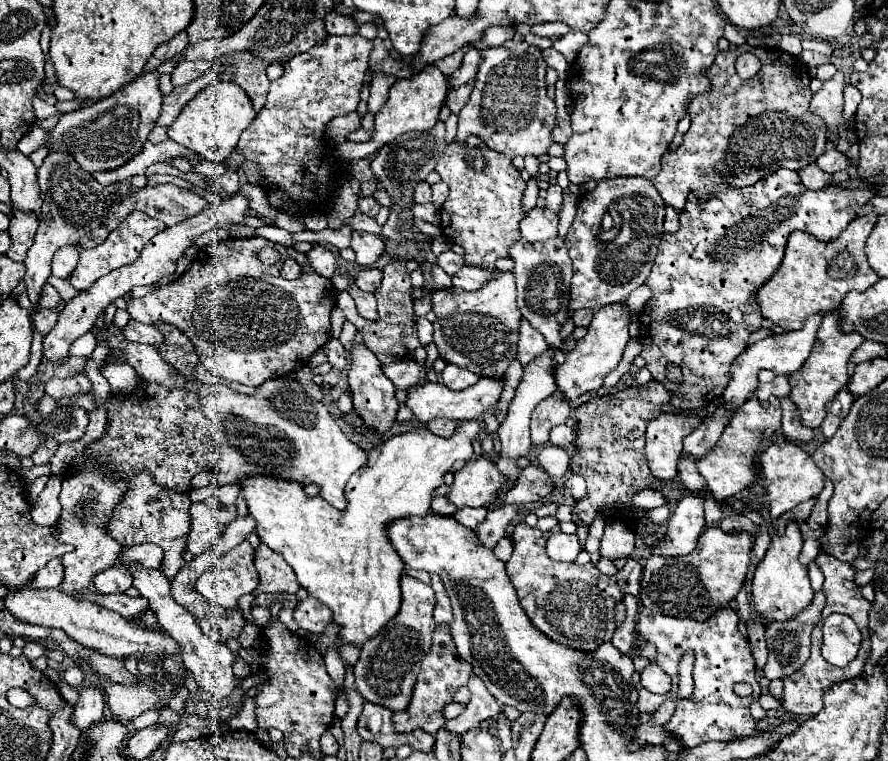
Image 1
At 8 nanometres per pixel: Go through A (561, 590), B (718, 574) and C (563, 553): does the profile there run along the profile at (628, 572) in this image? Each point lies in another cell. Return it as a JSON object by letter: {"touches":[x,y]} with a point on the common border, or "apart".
{"A":{"touches":[618,585]},"B":{"touches":[639,582]},"C":"apart"}

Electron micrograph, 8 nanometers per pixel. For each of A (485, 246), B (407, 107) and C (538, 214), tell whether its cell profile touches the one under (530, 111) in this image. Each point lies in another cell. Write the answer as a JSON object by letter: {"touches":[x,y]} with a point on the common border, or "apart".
{"A":{"touches":[486,145]},"B":"apart","C":"apart"}

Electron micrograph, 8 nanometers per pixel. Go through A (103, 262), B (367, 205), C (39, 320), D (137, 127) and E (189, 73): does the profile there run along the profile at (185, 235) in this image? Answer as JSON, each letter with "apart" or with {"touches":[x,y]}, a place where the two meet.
{"A":{"touches":[125,264]},"B":"apart","C":{"touches":[52,327]},"D":"apart","E":"apart"}

